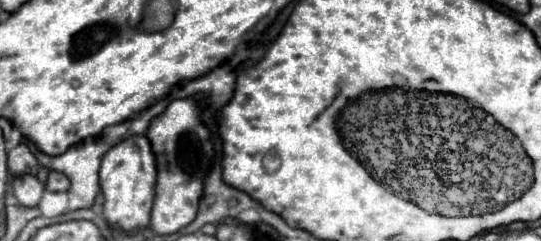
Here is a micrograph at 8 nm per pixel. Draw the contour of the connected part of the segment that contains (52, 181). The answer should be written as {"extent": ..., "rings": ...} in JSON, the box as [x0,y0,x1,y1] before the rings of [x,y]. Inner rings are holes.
{"extent":[45,171,69,191],"rings":[[[49,171],[45,189],[47,191],[67,191],[69,189],[69,179],[59,171]]]}

